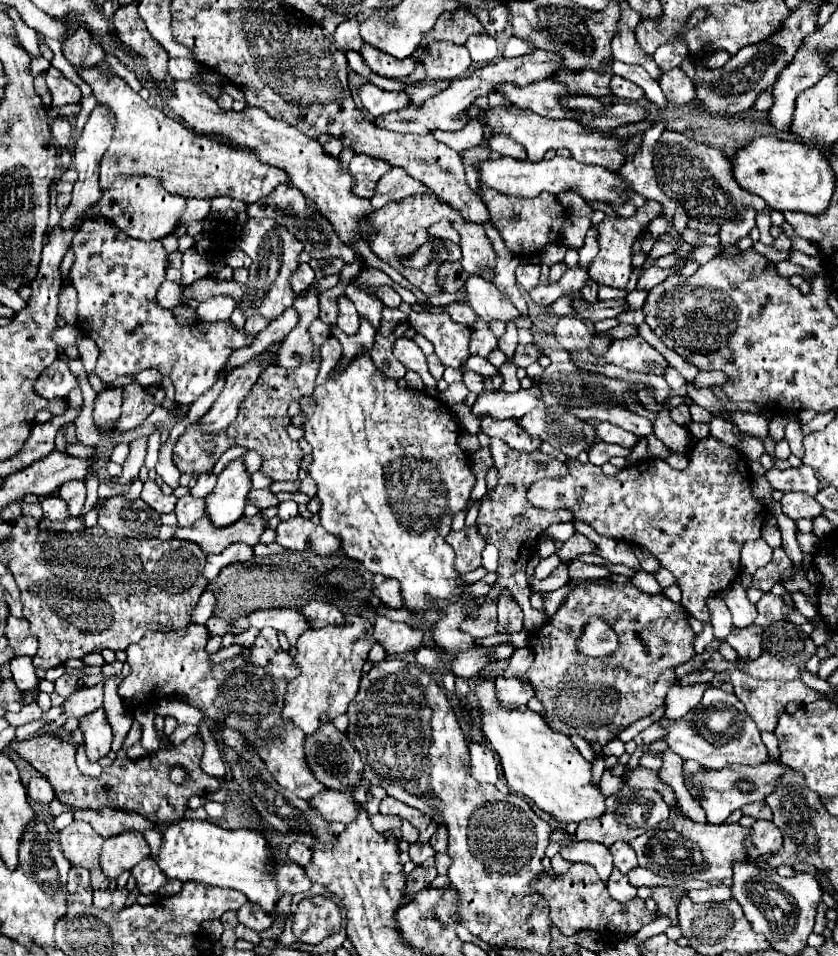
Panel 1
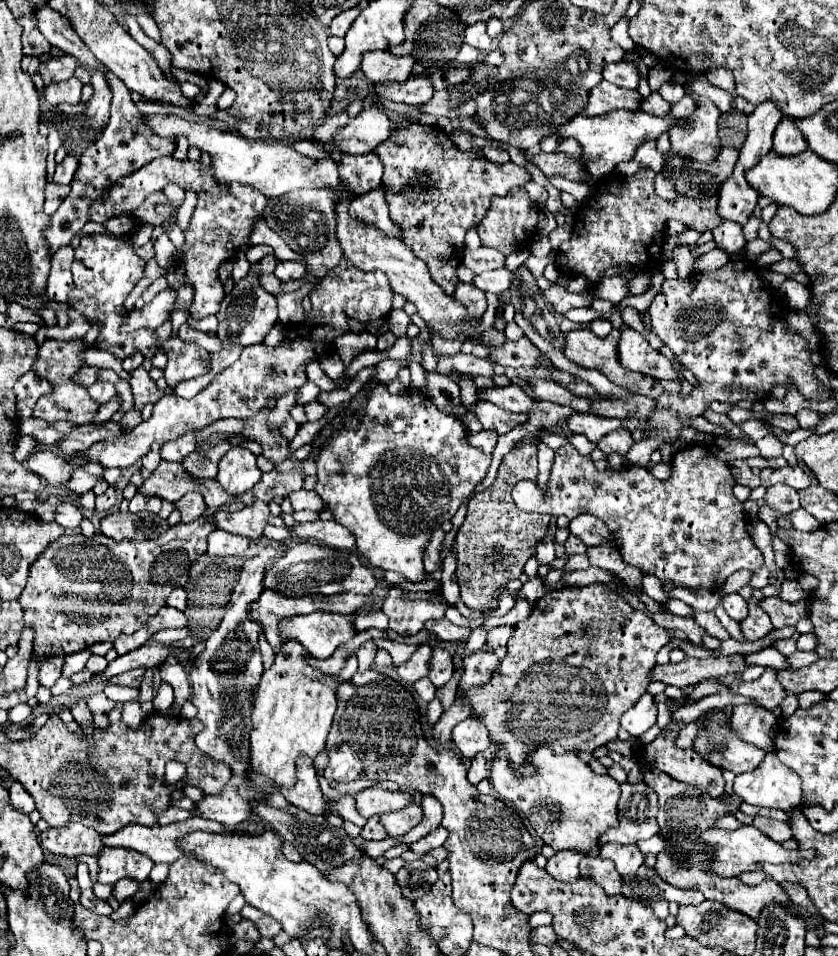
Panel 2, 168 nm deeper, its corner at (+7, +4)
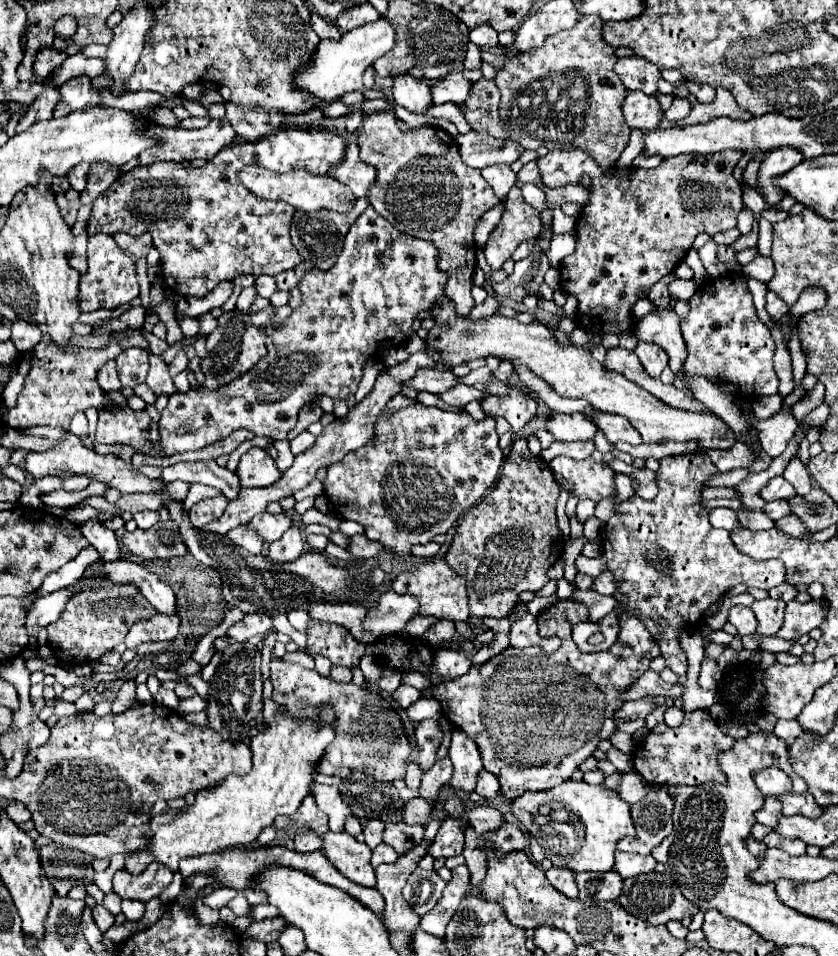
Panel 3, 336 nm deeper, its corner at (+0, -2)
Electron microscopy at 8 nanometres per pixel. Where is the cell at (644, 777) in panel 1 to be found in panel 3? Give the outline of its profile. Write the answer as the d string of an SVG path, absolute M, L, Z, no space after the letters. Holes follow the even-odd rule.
M630 770L630 772L622 774L622 780L620 780L620 786L616 792L626 804L632 806L632 804L640 802L648 790L650 790L650 784L638 772Z

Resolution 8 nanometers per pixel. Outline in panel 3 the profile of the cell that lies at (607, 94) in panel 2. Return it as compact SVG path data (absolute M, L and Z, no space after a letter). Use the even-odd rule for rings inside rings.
M626 92L622 112L628 126L638 130L656 130L664 118L664 110L656 96L644 96L644 92Z

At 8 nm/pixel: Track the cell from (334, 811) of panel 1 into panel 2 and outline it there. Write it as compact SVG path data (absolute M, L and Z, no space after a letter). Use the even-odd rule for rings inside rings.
M367 788L367 790L361 790L357 792L355 796L355 806L357 806L357 812L365 818L369 816L375 816L375 814L383 814L383 812L393 812L393 810L401 810L405 808L407 804L411 804L411 796L405 794L405 792L391 792L391 790L385 790L385 788Z

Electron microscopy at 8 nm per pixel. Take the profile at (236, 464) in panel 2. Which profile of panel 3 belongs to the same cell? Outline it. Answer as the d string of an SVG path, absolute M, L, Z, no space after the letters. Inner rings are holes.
M252 448L238 464L238 478L242 488L266 488L280 480L280 470L264 448Z

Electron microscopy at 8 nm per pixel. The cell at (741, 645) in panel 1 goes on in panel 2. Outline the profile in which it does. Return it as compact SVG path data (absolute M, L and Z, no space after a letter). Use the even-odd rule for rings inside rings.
M753 590L753 596L749 600L749 616L741 622L741 632L743 632L745 640L749 640L749 642L759 640L773 630L769 616L757 606L757 598L763 598L761 590Z

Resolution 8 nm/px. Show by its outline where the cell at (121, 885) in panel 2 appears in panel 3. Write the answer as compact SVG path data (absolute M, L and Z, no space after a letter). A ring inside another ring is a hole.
M124 900L122 902L122 914L126 916L126 920L130 920L130 922L140 922L142 920L142 916L144 916L144 904L142 902L128 902L128 900Z

